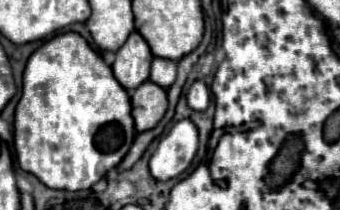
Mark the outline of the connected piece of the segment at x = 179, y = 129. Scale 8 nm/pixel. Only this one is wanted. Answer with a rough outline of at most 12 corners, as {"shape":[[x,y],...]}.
{"shape":[[179,120],[149,160],[155,180],[183,174],[197,154],[197,126]]}

